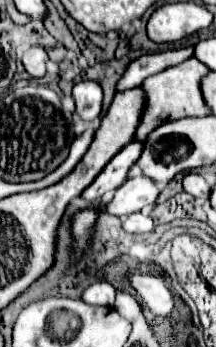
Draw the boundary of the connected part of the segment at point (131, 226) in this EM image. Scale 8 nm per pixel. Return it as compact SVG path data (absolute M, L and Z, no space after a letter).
M132 213L122 223L123 229L131 234L148 233L150 232L150 226L154 226L152 218L141 213Z

